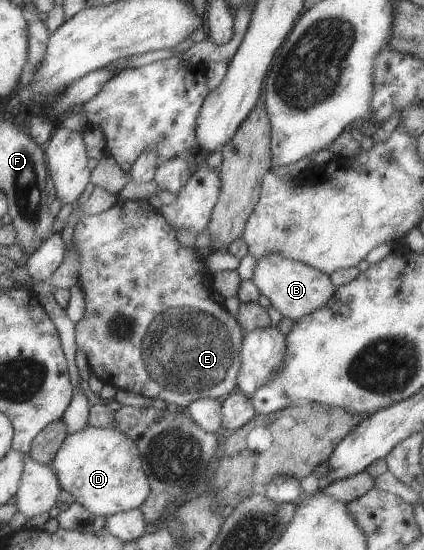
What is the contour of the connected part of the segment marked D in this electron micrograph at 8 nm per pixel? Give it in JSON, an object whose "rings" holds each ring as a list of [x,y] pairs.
{"rings":[[[86,426],[64,437],[50,467],[60,488],[74,496],[76,503],[88,512],[107,517],[138,509],[148,498],[151,490],[141,462],[136,444],[124,433],[113,428]]]}

